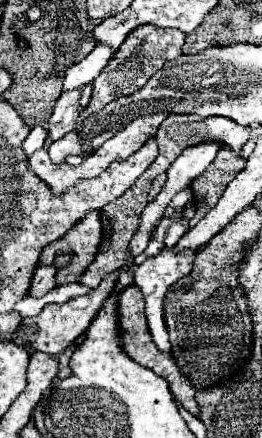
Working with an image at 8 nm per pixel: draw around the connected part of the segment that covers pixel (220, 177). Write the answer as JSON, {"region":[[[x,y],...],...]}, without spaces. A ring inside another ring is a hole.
{"region":[[[222,147],[216,155],[216,159],[210,163],[210,167],[192,183],[194,191],[194,205],[196,215],[188,221],[190,227],[194,227],[218,201],[226,185],[244,169],[246,161],[238,155],[234,155],[230,149]]]}

